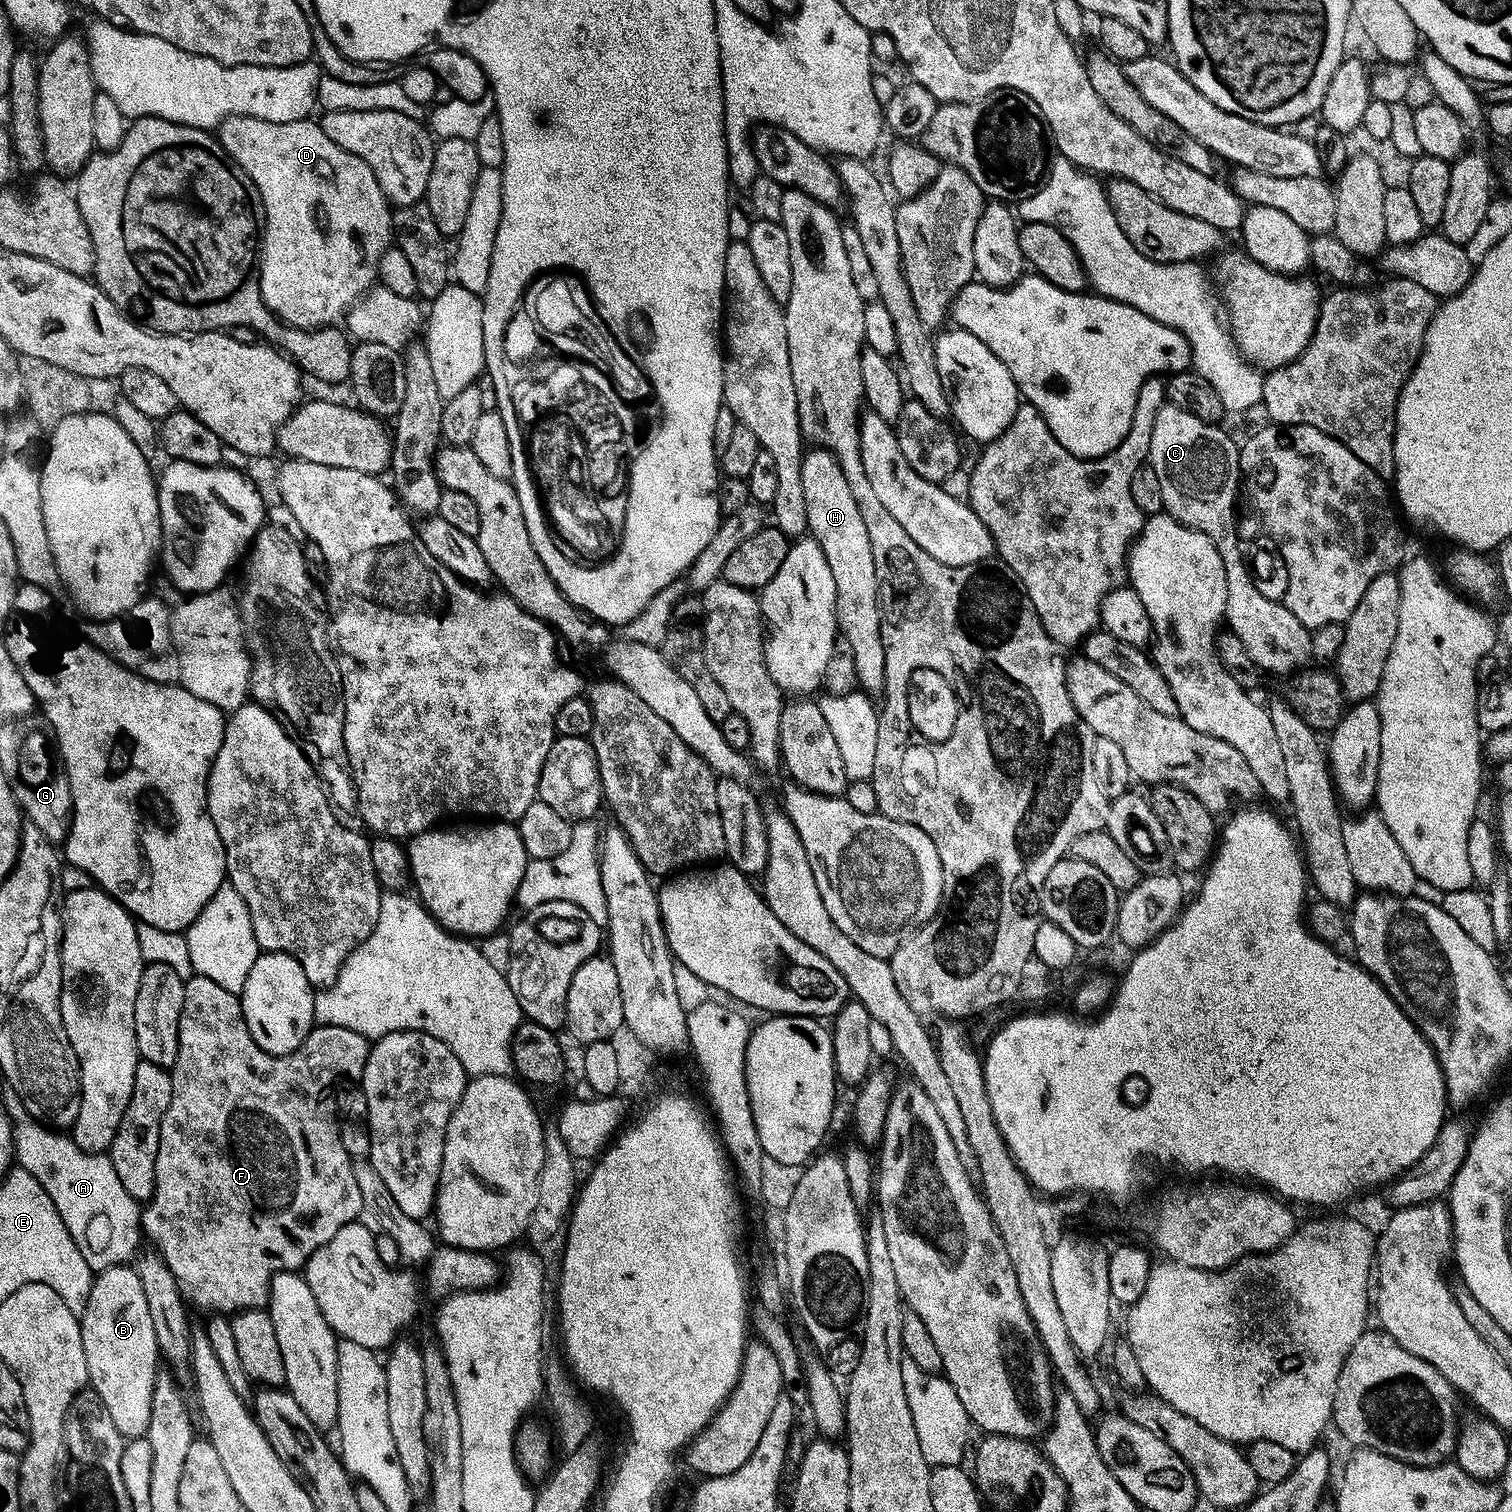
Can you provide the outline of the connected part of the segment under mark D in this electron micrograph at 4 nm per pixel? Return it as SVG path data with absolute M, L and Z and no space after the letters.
M228 116L218 125L218 139L232 161L238 166L242 166L242 170L246 170L246 174L258 190L260 201L264 207L262 255L258 260L258 283L260 297L264 300L264 305L285 325L293 328L311 330L335 325L336 319L340 315L341 319L351 309L352 305L377 283L380 259L383 258L384 251L389 248L394 240L393 209L382 194L382 186L378 186L378 178L374 178L374 170L370 170L370 166L366 166L366 162L362 162L362 158L358 158L354 154L342 150L342 146L330 142L330 138L326 138L326 134L320 128L319 123L312 118L279 124L278 122L266 122L262 118L254 118L253 116Z

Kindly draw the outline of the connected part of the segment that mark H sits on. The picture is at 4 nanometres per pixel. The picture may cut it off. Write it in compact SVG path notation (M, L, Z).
M819 446L811 450L813 452L808 450L803 453L801 462L807 531L811 539L822 546L822 554L826 554L830 574L834 574L836 623L843 639L850 642L858 685L869 694L880 694L884 691L886 658L880 637L881 601L878 599L878 581L870 534L866 534L866 522L862 522L862 514L858 510L857 493L850 490L846 474L842 474L842 466L838 466L836 457L828 449Z

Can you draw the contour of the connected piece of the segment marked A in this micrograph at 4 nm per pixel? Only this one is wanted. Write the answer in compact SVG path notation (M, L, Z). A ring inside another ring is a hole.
M10 1090L5 1091L4 1104L3 1107L14 1125L12 1146L15 1163L30 1174L34 1174L38 1182L42 1182L42 1190L50 1194L50 1202L54 1202L70 1238L74 1238L74 1246L82 1250L82 1258L86 1258L93 1273L119 1264L128 1264L137 1255L136 1246L140 1240L142 1242L142 1208L137 1200L130 1198L130 1194L126 1194L126 1189L122 1187L110 1157L99 1152L85 1152L83 1148L76 1145L71 1135L60 1130L45 1128L38 1121L31 1119L20 1105L18 1097Z

